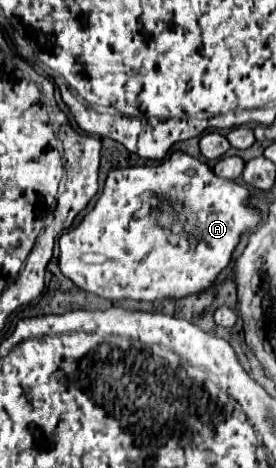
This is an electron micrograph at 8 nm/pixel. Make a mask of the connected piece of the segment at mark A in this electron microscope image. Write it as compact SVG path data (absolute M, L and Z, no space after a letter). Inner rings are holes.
M174 153L160 165L114 169L108 173L102 195L98 197L94 209L84 215L76 229L70 229L60 237L60 269L80 289L112 301L154 301L162 297L180 299L200 293L210 287L216 275L230 263L240 235L246 229L252 229L260 219L258 211L252 209L246 199L246 187L216 177L206 163L186 153ZM164 209L174 211L174 215L184 221L172 223L172 227L168 227L168 235L164 235L164 231L160 231L160 227L154 223L154 219L160 219Z

